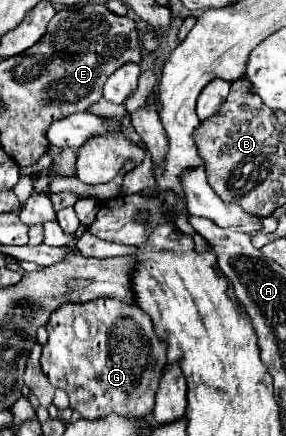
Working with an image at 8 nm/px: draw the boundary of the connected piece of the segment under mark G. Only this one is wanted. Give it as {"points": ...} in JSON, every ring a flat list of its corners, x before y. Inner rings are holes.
{"points":[[98,298,84,304,64,304,46,324,48,344,42,348,42,372,54,388,62,388,68,394,70,408,80,412,84,420,104,418,112,412,128,420,138,420,150,416,154,408,154,396,166,366,166,344,158,340,146,312,138,308,134,318,130,312,132,310,116,298]]}

